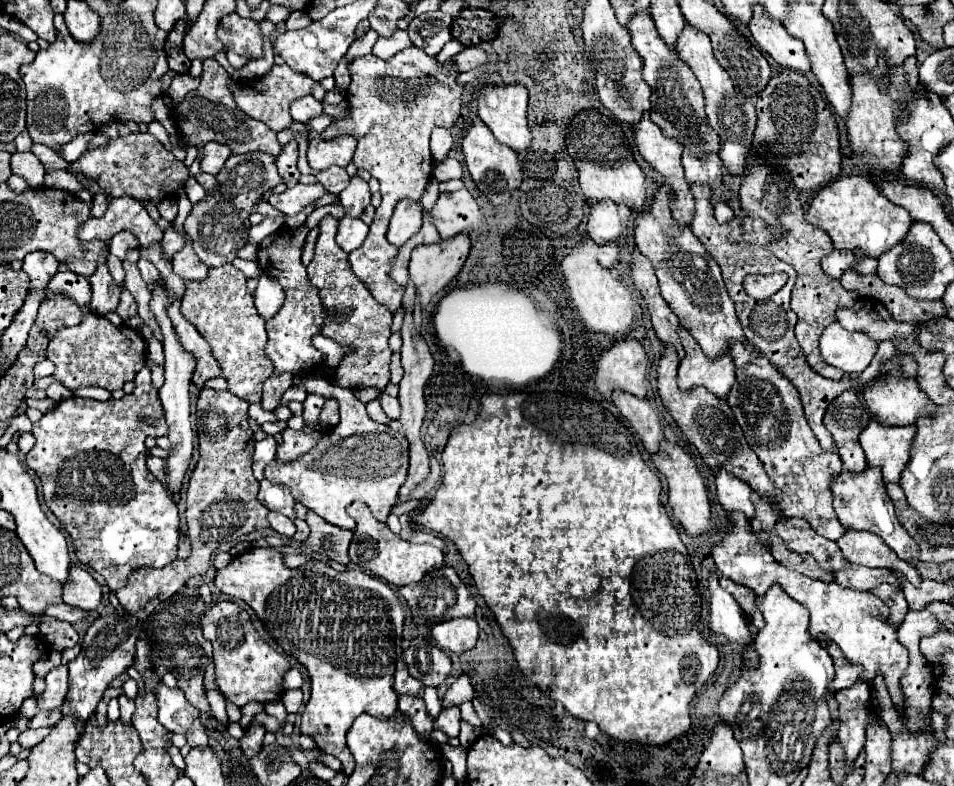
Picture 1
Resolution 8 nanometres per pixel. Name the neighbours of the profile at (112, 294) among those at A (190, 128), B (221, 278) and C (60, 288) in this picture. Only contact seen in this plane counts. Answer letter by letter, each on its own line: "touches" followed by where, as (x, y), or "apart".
A: apart
B: apart
C: touches (91, 293)

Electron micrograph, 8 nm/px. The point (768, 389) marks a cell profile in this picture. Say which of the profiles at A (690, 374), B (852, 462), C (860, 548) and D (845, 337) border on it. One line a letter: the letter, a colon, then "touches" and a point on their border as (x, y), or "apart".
A: touches (734, 373)
B: touches (840, 459)
C: touches (841, 535)
D: apart

